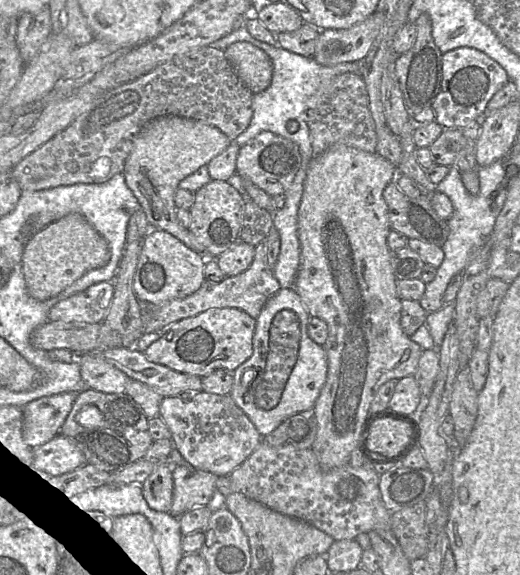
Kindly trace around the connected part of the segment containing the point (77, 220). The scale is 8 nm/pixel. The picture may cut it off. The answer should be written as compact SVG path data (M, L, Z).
M70 213L37 232L26 243L22 269L28 293L36 300L48 300L88 271L105 266L110 258L107 240L83 215Z

